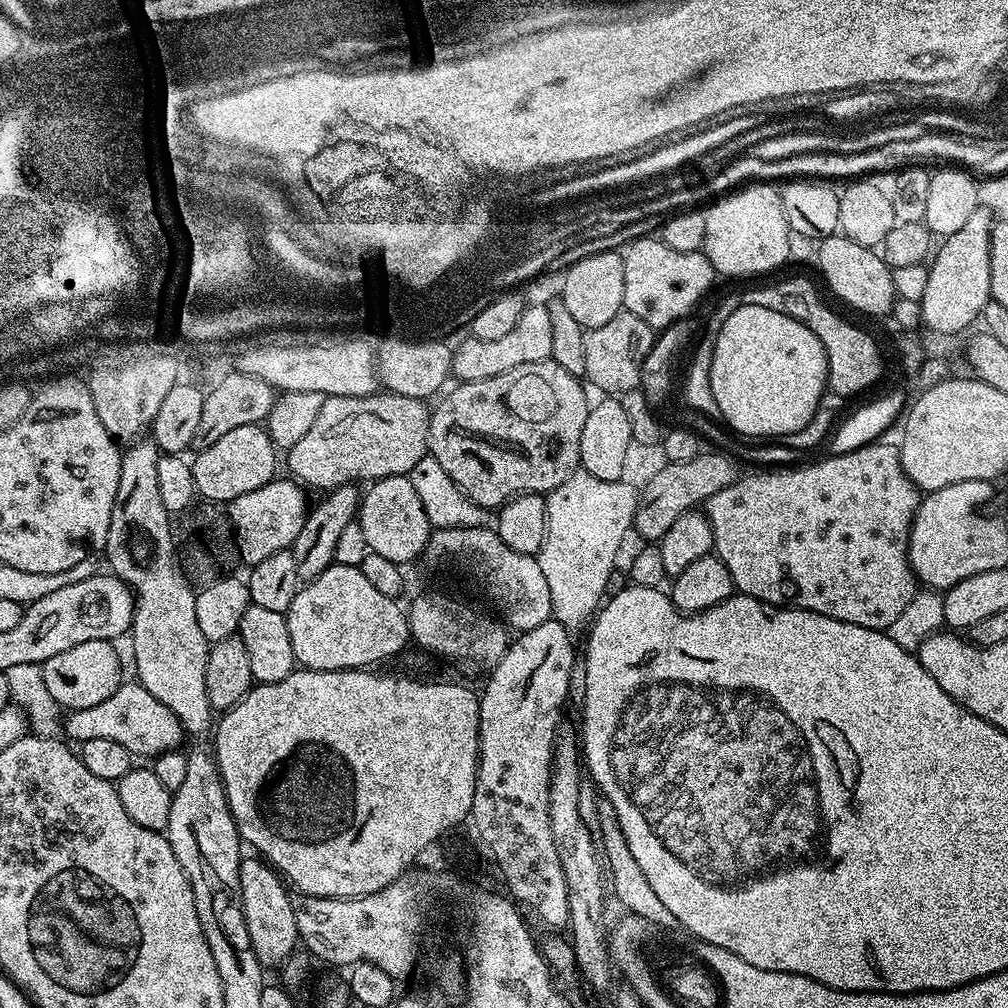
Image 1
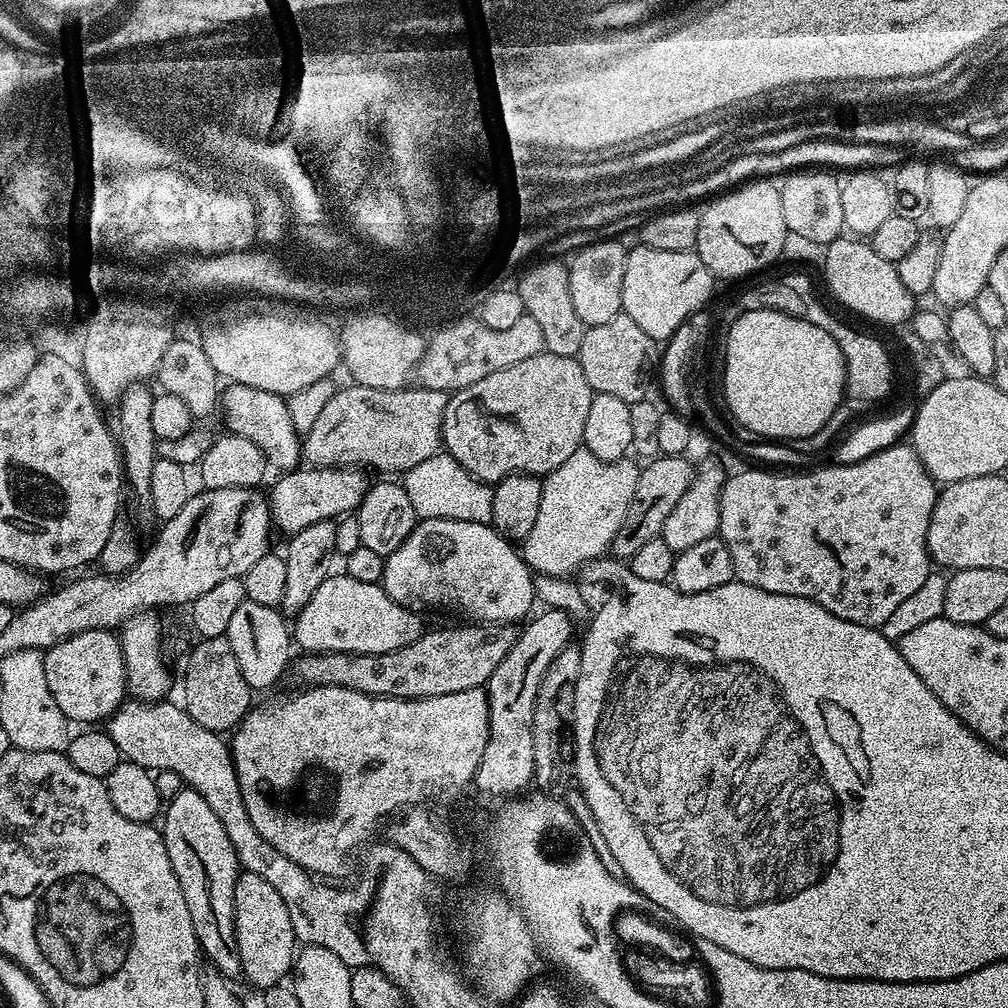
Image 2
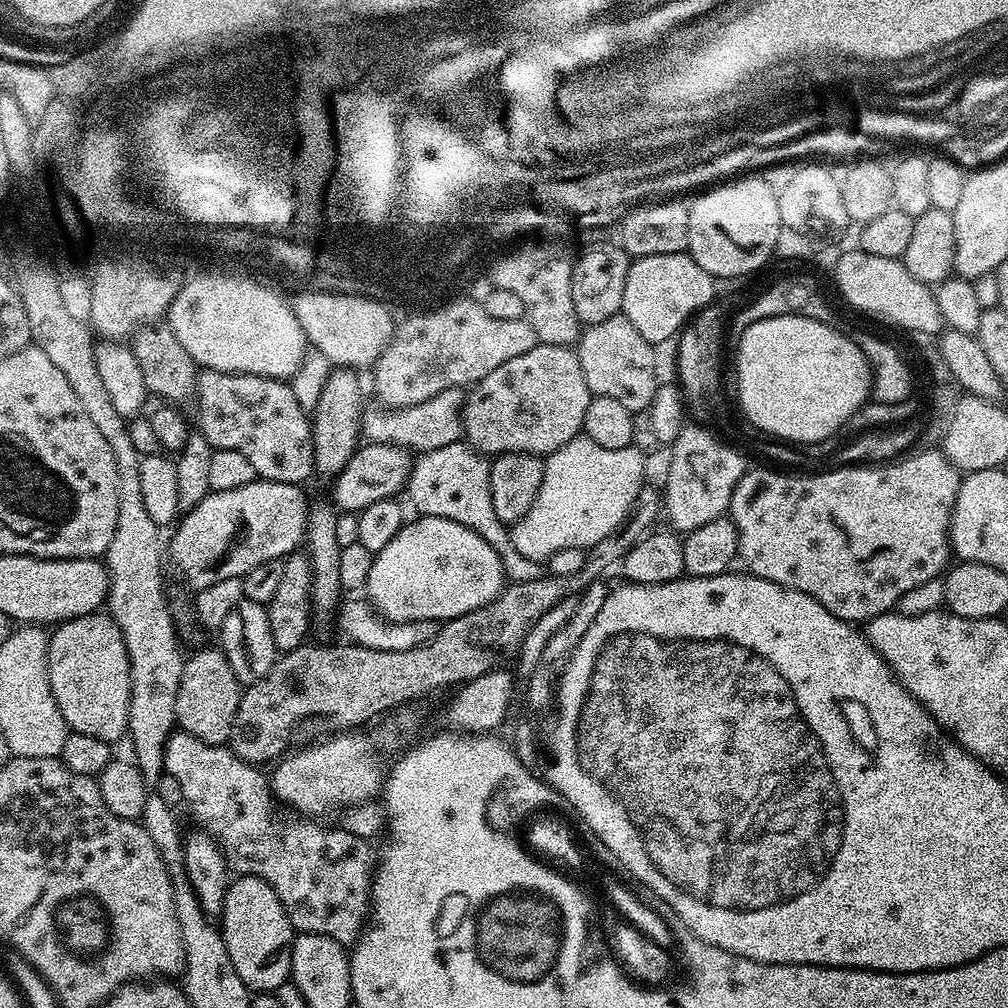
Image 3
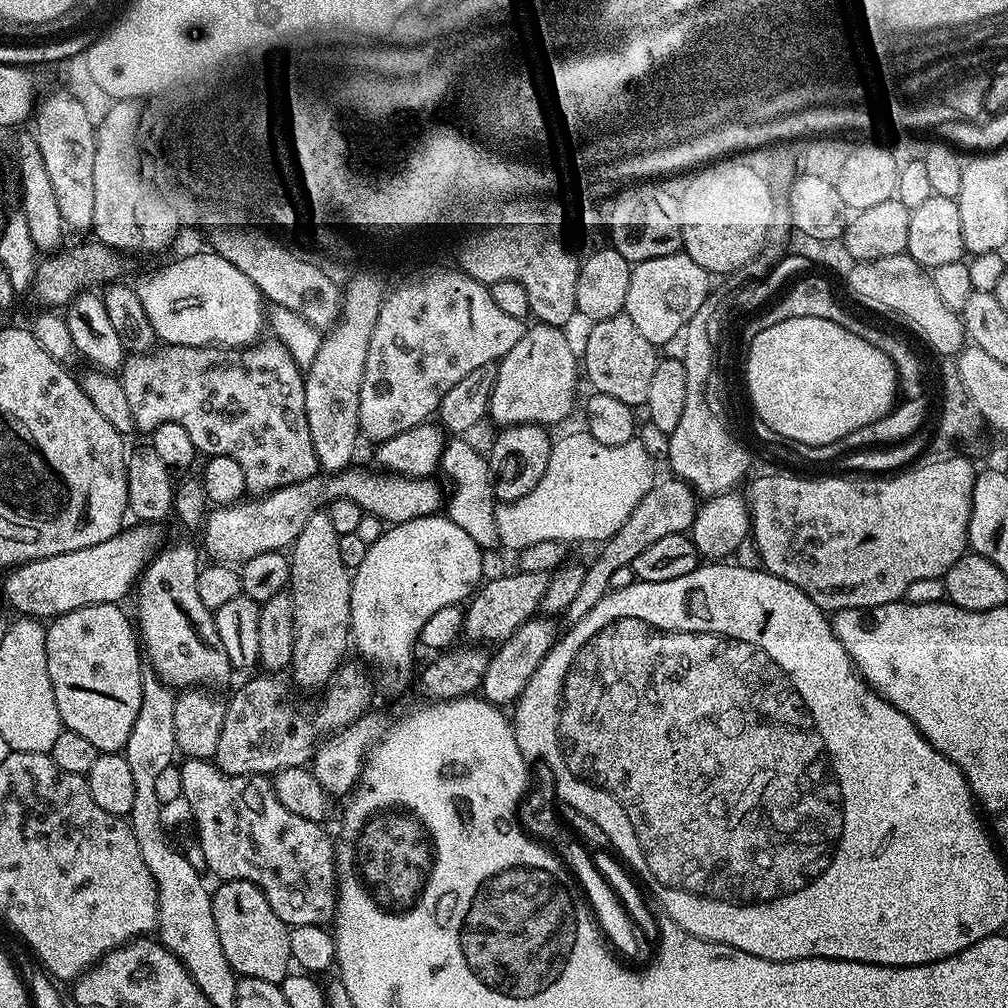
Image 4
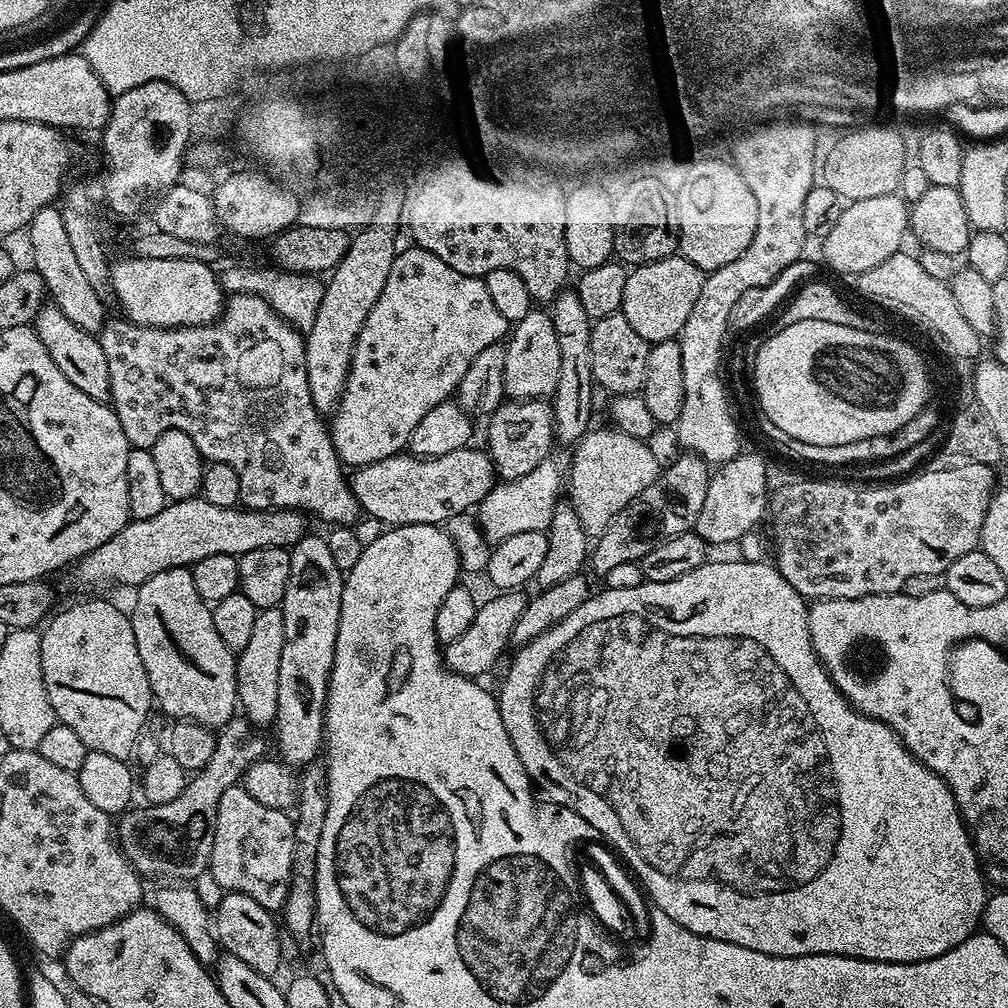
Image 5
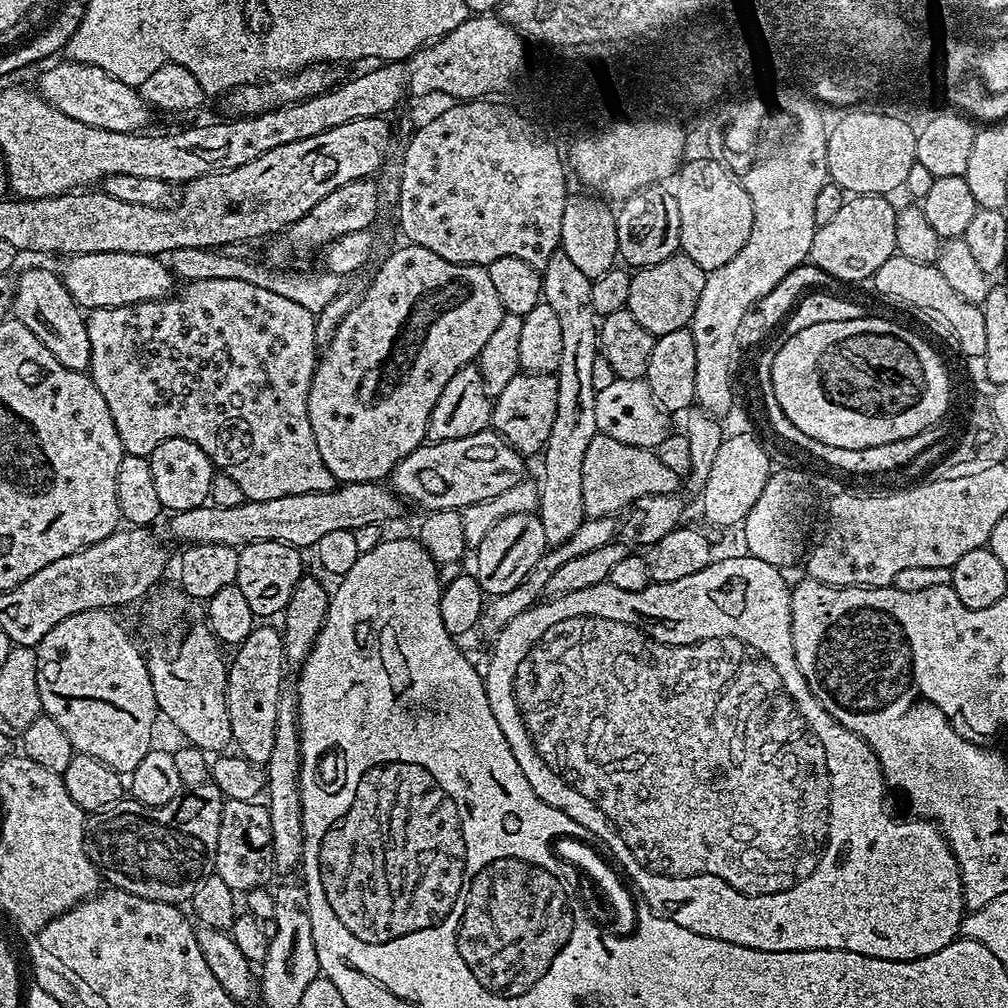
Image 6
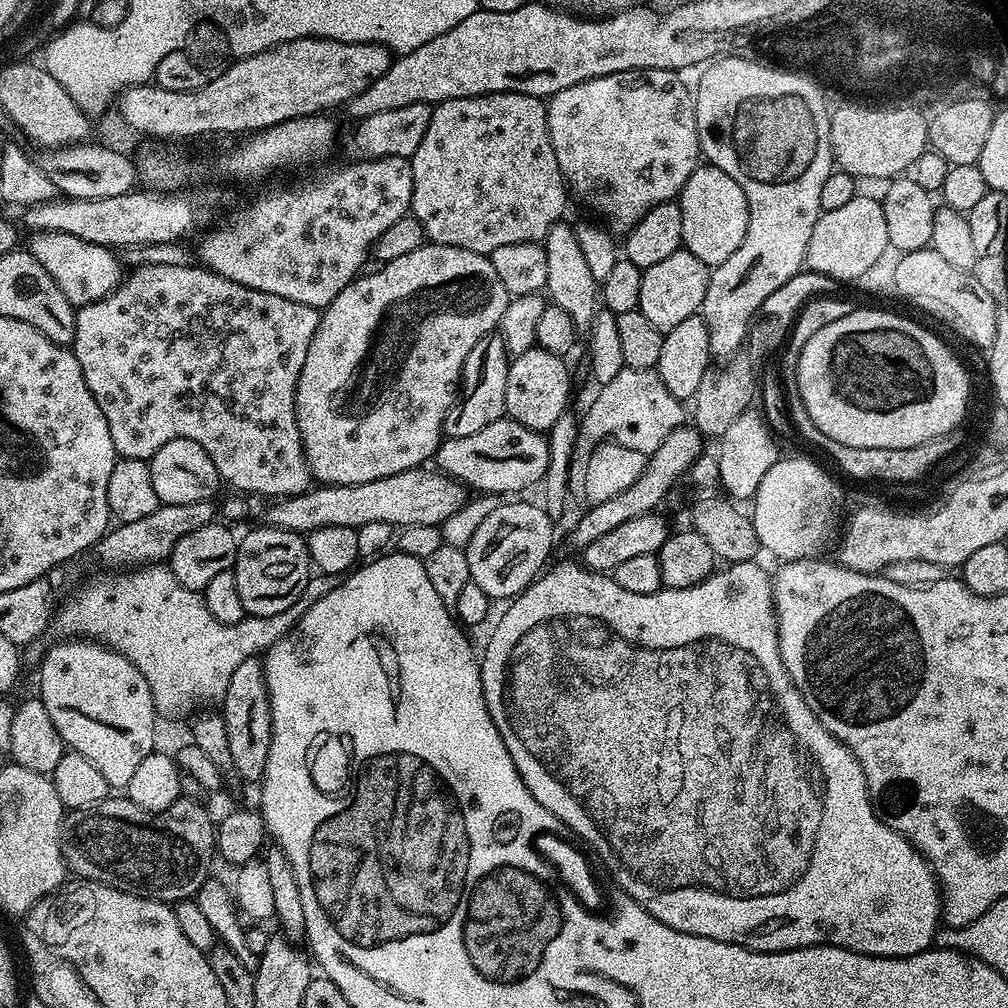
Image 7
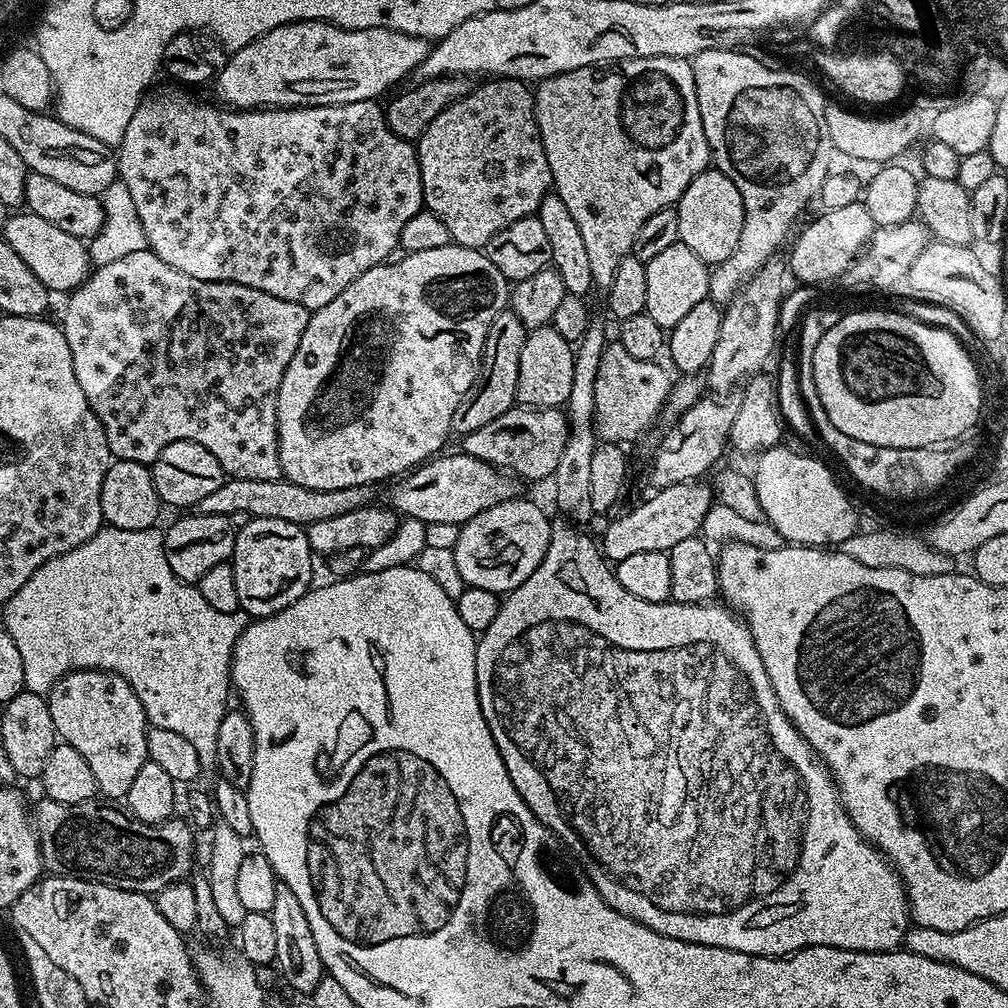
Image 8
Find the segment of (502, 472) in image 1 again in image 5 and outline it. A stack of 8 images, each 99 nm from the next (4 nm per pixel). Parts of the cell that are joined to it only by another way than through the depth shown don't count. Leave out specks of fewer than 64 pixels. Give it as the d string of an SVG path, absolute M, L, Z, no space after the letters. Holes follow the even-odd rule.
M533 310L526 318L515 321L506 340L506 374L504 395L513 400L543 400L551 397L558 386L558 369L562 354L558 354L558 334L551 315Z

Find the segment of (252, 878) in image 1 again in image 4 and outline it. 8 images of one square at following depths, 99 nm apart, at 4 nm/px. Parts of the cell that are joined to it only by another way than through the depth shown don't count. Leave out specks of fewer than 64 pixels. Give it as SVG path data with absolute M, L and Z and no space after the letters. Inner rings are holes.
M226 880L217 885L212 892L212 909L214 926L218 926L218 939L222 942L226 962L230 962L237 977L262 978L280 985L289 976L294 964L289 925L284 924L274 910L270 910L266 894L262 894L254 882Z

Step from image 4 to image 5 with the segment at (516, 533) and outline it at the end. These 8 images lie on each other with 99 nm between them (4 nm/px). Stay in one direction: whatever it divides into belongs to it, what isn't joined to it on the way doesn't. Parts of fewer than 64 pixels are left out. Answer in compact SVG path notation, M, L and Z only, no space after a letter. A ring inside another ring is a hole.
M597 427L588 431L574 446L572 473L568 476L568 488L572 491L570 503L576 509L582 526L589 534L603 532L605 526L616 517L646 486L659 478L662 465L650 454L647 443L615 427ZM552 458L543 460L522 478L493 484L486 498L482 498L478 506L478 523L481 534L490 545L501 544L506 538L514 538L514 534L547 533L554 510L561 499L560 472L554 461Z

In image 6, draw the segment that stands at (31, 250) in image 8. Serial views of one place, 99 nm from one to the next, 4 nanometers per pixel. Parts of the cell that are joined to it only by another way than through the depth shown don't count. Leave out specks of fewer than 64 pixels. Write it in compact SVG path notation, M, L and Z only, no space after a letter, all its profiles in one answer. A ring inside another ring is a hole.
M99 252L98 254L69 255L64 269L58 275L66 290L81 309L109 308L110 306L130 306L138 302L162 300L173 291L174 273L163 259L146 254L118 254Z

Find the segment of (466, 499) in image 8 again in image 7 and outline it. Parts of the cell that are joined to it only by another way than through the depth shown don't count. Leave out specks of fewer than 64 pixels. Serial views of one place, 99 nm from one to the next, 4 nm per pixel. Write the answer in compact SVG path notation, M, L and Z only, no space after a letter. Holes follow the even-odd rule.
M421 466L402 474L390 474L390 478L378 478L378 482L316 486L301 496L277 499L273 503L276 505L268 512L267 523L274 528L301 534L313 532L322 526L350 526L358 529L368 522L388 522L400 530L414 526L434 527L443 524L464 503L466 489L459 480L431 467Z

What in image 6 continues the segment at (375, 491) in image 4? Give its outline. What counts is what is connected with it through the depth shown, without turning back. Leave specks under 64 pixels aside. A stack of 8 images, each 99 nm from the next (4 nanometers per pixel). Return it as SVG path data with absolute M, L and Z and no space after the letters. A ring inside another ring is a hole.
M489 430L487 432L479 432L478 434L470 434L470 438L454 438L454 442L438 442L437 444L431 442L425 442L416 448L406 458L402 458L402 462L398 462L398 466L392 471L390 477L390 487L397 496L403 498L409 505L421 504L426 508L429 513L438 511L450 511L452 509L462 510L466 506L471 504L477 504L478 502L486 502L490 498L498 498L498 494L504 493L506 490L510 490L510 486L518 486L520 480L525 479L526 472L524 472L524 464L526 464L525 457L521 456L520 451L517 448L512 447L497 434L495 430Z

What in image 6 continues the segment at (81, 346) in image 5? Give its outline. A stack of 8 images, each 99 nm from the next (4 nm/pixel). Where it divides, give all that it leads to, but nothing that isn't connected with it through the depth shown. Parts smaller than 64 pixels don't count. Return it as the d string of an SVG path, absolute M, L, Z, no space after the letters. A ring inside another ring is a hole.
M30 268L17 277L17 290L13 304L13 317L28 330L67 369L85 371L90 358L90 340L87 321L80 306L65 288L63 280L53 270Z

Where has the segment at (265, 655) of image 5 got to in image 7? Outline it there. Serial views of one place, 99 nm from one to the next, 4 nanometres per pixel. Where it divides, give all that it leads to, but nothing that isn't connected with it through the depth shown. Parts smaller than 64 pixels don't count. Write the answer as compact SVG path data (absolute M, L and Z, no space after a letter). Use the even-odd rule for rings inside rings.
M259 659L242 662L242 666L238 666L234 674L230 674L230 686L222 701L222 715L226 726L226 742L230 744L230 758L234 758L237 777L241 781L263 781L266 758L270 758L272 711L268 705L268 690L264 686L264 674Z

